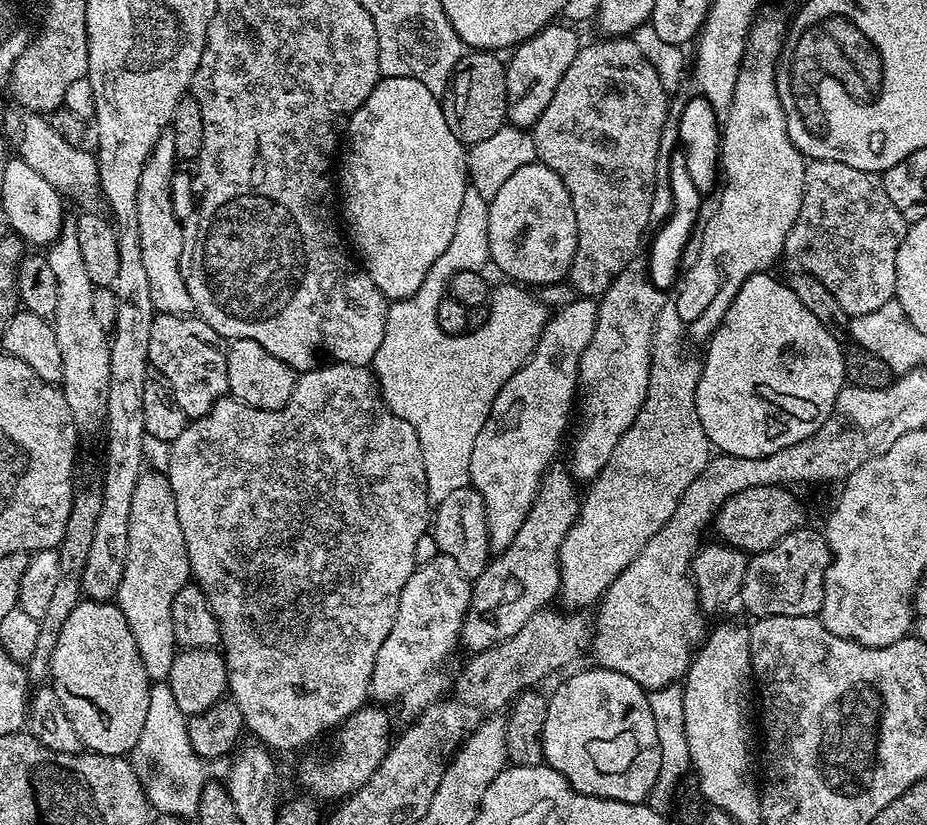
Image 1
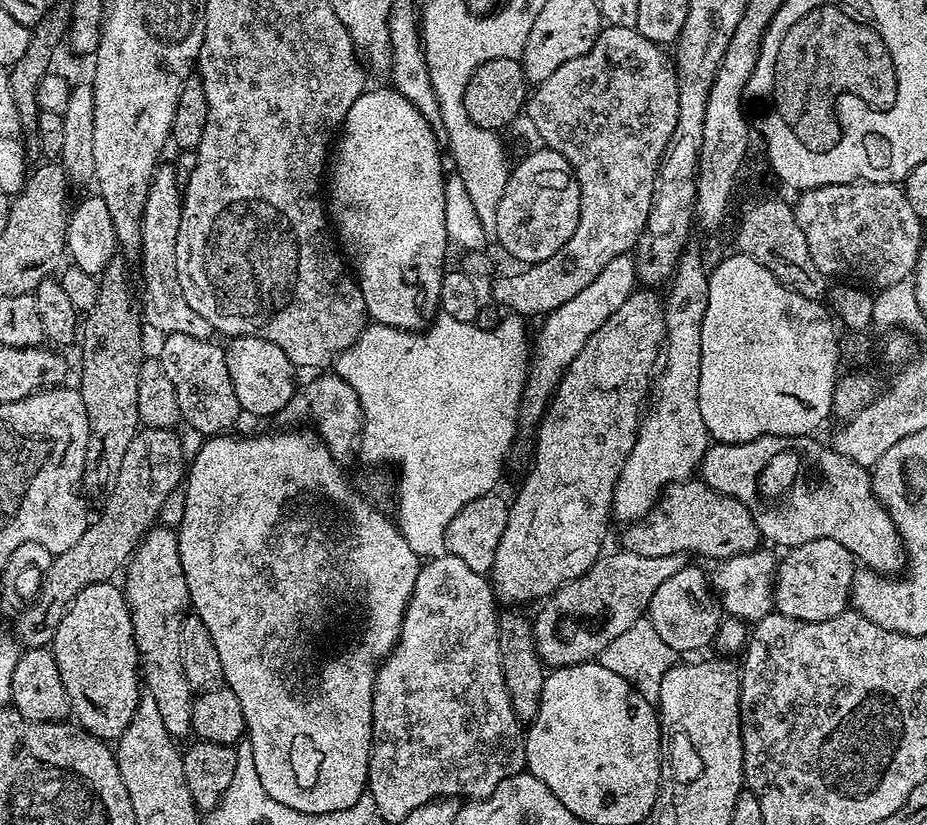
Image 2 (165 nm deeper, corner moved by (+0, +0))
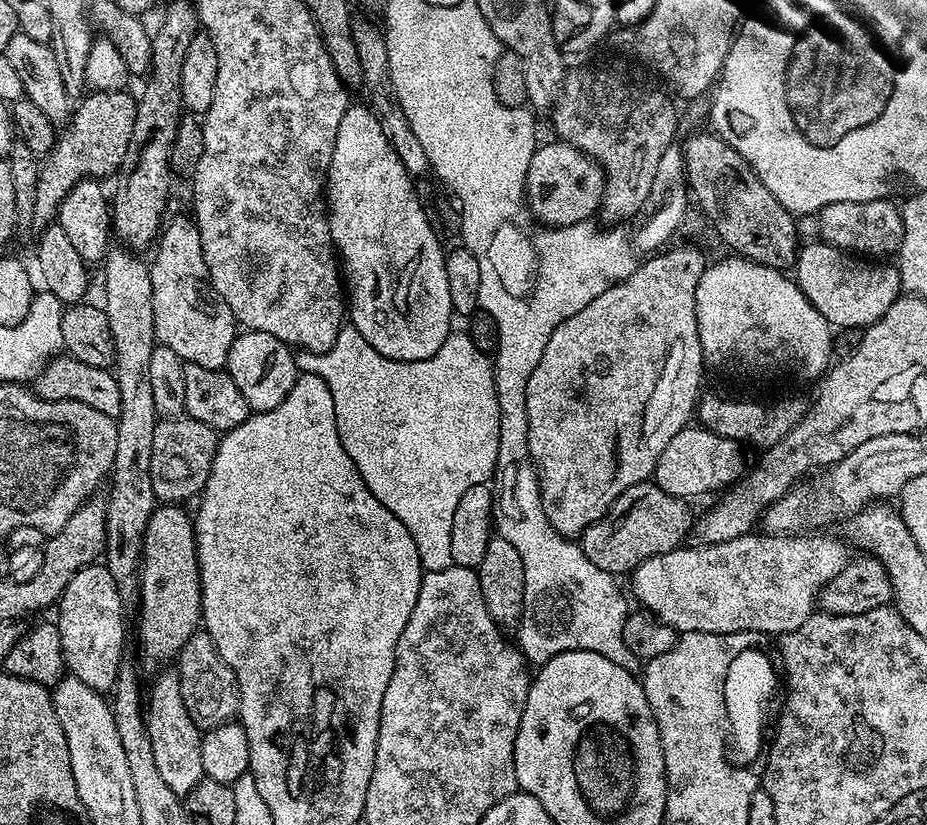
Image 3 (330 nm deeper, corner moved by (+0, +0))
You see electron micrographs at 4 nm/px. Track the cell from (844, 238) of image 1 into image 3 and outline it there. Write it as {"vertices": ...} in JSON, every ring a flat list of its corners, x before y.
{"vertices":[[892,200,874,202,830,202,818,214,819,239,860,258,892,258,902,246,904,227,899,207]]}

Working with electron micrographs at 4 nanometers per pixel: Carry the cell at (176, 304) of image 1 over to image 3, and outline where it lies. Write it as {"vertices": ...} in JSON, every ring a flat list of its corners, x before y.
{"vertices":[[176,216,171,220,172,217,163,225,158,237,158,247,155,249,155,252,157,251,156,261,153,259,150,264,156,339,163,347,174,350,174,354,178,354,181,360,187,363,223,369,228,363,230,346,236,341,238,335,236,315,232,313,230,306,226,306,224,300,209,295,208,271,206,270,195,219,188,217,187,220,184,216]]}

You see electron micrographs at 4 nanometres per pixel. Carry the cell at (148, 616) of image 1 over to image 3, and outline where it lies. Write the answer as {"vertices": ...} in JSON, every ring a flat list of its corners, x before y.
{"vertices":[[160,670,153,682,152,688,146,694,146,719,148,721,148,733,150,734,150,750,154,750,154,762,158,766,158,774,162,774,162,778,166,781,166,786,170,786,170,790,174,790,174,794,181,798,190,794,190,790,194,790,194,786,198,786,198,782,205,779,202,770,202,742,200,737,202,729,198,727,190,718,190,714,186,714,186,702,182,702,182,686,180,685,179,671,164,672,168,670]]}

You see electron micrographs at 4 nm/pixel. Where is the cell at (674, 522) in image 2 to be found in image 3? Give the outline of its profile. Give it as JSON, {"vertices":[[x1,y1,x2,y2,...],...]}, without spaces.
{"vertices":[[655,482,635,484,612,503,608,513,585,530,584,535,579,537,578,543,584,549,586,558,590,558,590,562,594,562,594,566,598,566,598,570,606,570,613,574,621,574,620,572,630,574,642,562,646,562,658,554,673,552,675,548,679,548,685,543,694,523,694,512,688,509,688,504,687,499,674,494,666,494,666,490,662,490]]}

